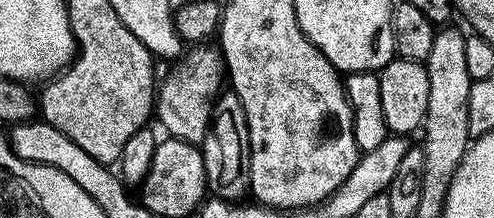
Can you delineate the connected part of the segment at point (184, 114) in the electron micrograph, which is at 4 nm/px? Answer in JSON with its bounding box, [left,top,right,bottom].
[154,44,226,143]

